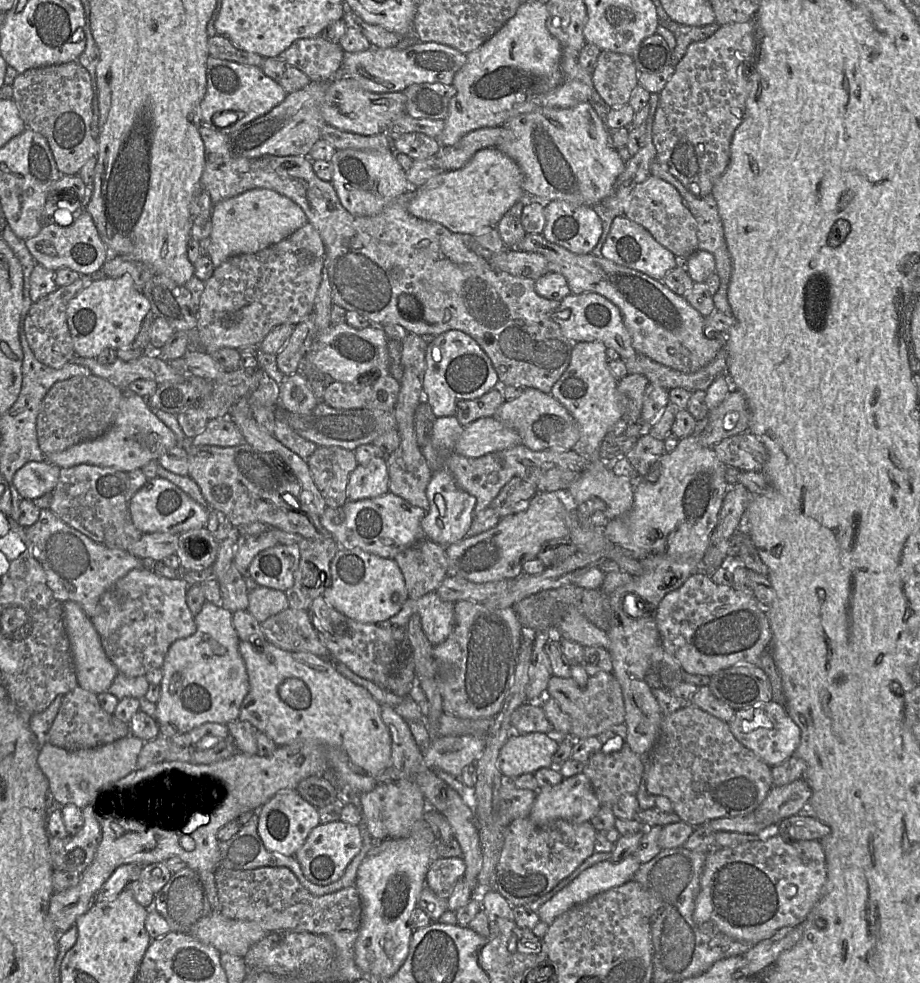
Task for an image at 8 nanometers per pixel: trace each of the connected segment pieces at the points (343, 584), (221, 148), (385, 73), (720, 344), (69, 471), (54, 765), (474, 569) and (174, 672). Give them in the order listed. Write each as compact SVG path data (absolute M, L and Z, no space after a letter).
M340 548L330 564L331 584L322 598L335 610L365 624L377 624L396 615L409 599L404 576L392 558L364 552L359 548Z
M203 124L200 135L204 144L201 190L209 194L214 206L248 190L264 188L278 192L301 207L325 246L332 304L357 312L371 325L397 324L418 335L438 336L450 330L460 330L471 336L488 355L500 386L535 388L551 393L554 384L568 368L572 350L578 343L564 337L559 325L551 318L560 301L539 296L534 290L533 279L494 269L488 260L471 249L473 235L454 233L439 223L411 215L408 205L417 187L410 185L409 192L393 200L377 215L353 216L342 206L332 183L317 177L308 156L235 157L229 149L229 135Z
M418 42L405 50L371 47L366 51L344 53L336 78L350 77L373 93L402 92L414 84L442 83L451 85L455 74L466 63L467 55L446 45L435 42Z
M527 234L516 249L544 256L549 273L563 275L572 294L593 292L615 304L631 336L632 345L638 354L682 373L692 373L708 364L725 348L725 336L708 338L704 335L704 319L684 296L670 290L663 281L642 272L619 266L614 262L590 254L575 254L547 241L542 234Z
M79 464L79 465L69 467L69 468L61 468L58 483L56 487L54 488L54 490L51 492L52 499L50 502L49 509L53 513L55 513L55 515L57 515L61 520L63 520L66 524L78 530L79 532L87 536L90 540L96 543L102 544L105 540L105 535L106 535L107 530L111 526L119 527L119 524L123 524L123 519L126 518L127 506L129 506L126 499L127 489L128 489L128 473L116 468L102 467L102 466L89 465L89 464Z
M131 733L91 749L66 750L46 742L39 750L38 766L48 781L53 799L60 805L74 804L81 810L88 805L104 806L113 794L112 786L137 770L137 758L144 743Z
M537 492L529 500L529 507L507 515L499 523L480 534L465 537L458 543L446 547L448 575L459 576L474 583L486 583L519 576L525 562L537 557L544 543L552 539L567 538L569 530L564 521L567 494Z
M205 601L194 621L195 633L187 638L174 641L162 665L161 695L156 702L155 719L159 725L159 735L167 738L185 734L205 723L227 725L238 719L241 704L249 691L248 674L239 652L240 639L233 627L232 613L221 606Z

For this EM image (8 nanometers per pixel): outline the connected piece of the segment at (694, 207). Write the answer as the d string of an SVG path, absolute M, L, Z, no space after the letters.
M656 158L650 165L650 174L661 178L669 184L673 185L683 198L683 204L690 210L693 217L695 218L697 222L698 248L700 250L705 250L713 254L716 261L716 274L720 278L719 289L712 296L715 310L727 316L732 316L732 309L728 302L728 288L731 281L732 261L727 248L727 244L725 242L723 226L718 213L718 207L715 199L711 195L706 197L695 196L677 178L667 172Z

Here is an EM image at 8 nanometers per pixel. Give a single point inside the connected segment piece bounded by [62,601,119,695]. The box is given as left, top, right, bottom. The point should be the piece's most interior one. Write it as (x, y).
(95, 672)

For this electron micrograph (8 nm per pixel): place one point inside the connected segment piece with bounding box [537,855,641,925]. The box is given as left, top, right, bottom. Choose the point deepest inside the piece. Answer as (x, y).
(602, 876)

